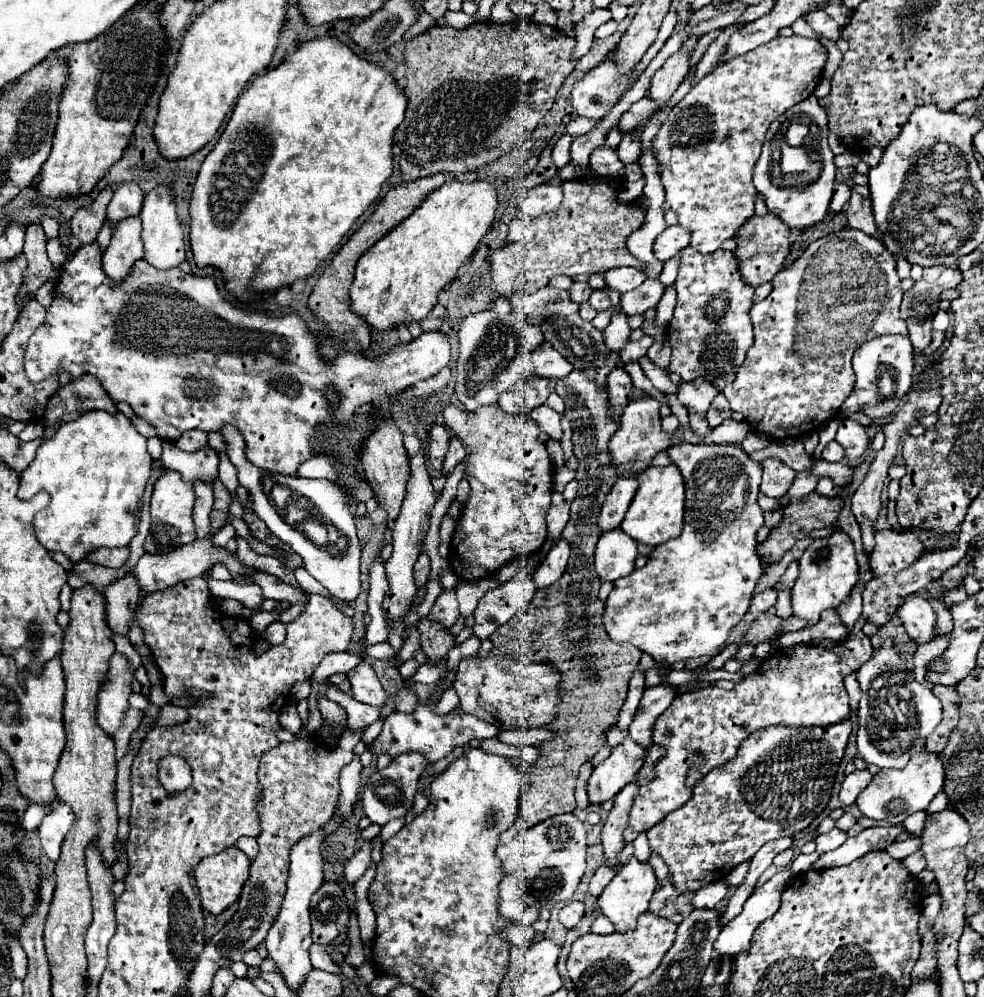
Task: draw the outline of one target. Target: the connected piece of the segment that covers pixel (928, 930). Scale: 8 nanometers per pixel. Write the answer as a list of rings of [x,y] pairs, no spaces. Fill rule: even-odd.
[[[920,922],[920,926],[918,926],[918,934],[920,934],[922,950],[920,950],[920,958],[918,958],[918,962],[914,964],[912,980],[934,978],[934,974],[936,974],[936,956],[934,956],[934,934],[932,934],[932,926]]]

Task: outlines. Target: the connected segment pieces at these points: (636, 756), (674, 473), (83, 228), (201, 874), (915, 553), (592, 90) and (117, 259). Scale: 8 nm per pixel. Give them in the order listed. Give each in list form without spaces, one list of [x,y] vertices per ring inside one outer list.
[[[630,736],[616,746],[610,756],[598,764],[588,780],[588,798],[592,804],[602,804],[612,800],[628,782],[634,780],[634,774],[644,762],[644,748],[636,744]]]
[[[670,464],[666,468],[646,468],[640,474],[640,488],[622,520],[622,530],[636,542],[660,546],[682,532],[684,526],[684,480],[680,470]]]
[[[108,186],[98,194],[98,198],[90,206],[76,210],[76,214],[70,220],[70,224],[72,224],[72,236],[70,236],[72,252],[76,252],[84,244],[90,244],[96,240],[96,236],[102,228],[102,222],[106,218],[106,208],[108,208],[112,194],[114,194],[114,188]]]
[[[228,846],[226,850],[222,850],[216,856],[206,856],[196,866],[196,886],[200,890],[202,908],[212,912],[212,914],[220,914],[232,902],[236,902],[238,896],[240,896],[242,884],[248,878],[248,866],[250,866],[250,858],[240,848],[236,848],[236,846]]]
[[[882,530],[876,532],[874,540],[876,546],[868,554],[868,562],[876,576],[908,568],[912,562],[920,558],[920,550],[924,548],[922,542],[910,530],[906,532]]]
[[[610,58],[602,60],[572,88],[572,106],[580,116],[602,120],[622,92],[628,88],[628,74],[622,76]]]
[[[138,216],[124,218],[122,222],[118,222],[118,226],[114,228],[112,242],[102,256],[102,268],[108,274],[108,278],[116,282],[122,280],[130,272],[132,264],[138,258],[142,258],[144,246],[140,240],[140,232],[142,222]]]

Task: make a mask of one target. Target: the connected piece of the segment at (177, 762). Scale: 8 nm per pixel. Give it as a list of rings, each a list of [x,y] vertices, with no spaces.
[[[176,756],[162,758],[162,762],[160,762],[160,776],[158,778],[160,778],[162,786],[170,794],[182,792],[182,790],[186,790],[192,784],[192,774],[190,774],[188,764],[182,758],[176,758]]]

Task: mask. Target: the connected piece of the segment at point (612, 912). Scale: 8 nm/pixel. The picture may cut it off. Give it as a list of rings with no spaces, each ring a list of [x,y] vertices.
[[[630,858],[624,866],[618,868],[616,876],[602,890],[602,894],[598,896],[598,904],[600,904],[602,914],[614,924],[616,932],[628,932],[628,930],[636,928],[636,918],[648,910],[648,902],[656,888],[658,888],[658,880],[654,876],[652,866],[648,866],[636,858]]]

